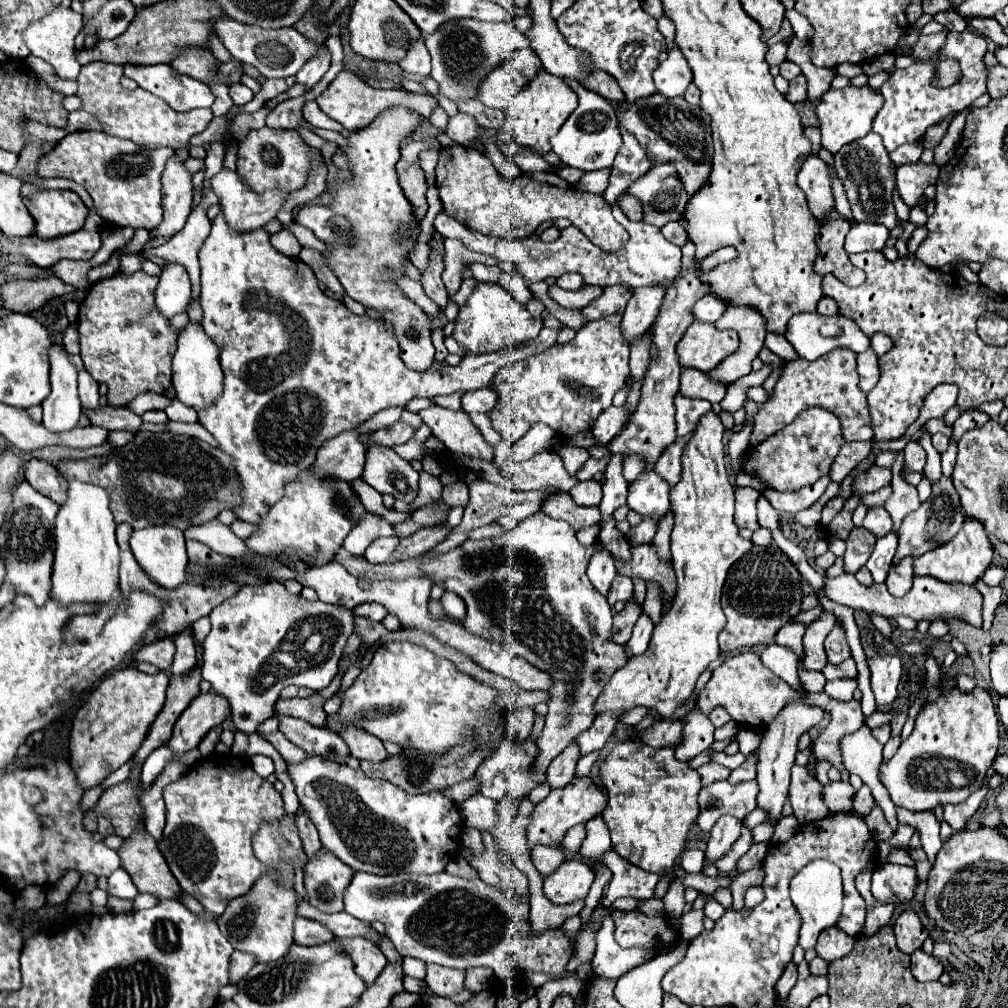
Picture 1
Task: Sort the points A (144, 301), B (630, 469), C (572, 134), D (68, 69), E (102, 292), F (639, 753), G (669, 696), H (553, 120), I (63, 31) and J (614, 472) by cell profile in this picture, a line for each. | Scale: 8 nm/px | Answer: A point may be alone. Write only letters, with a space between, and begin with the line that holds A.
A E
B
C
D I
F
G
H
J

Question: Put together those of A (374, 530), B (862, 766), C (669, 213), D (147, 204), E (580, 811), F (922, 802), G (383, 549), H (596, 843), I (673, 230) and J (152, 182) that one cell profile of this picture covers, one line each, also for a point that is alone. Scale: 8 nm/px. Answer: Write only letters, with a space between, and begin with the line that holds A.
A
B
C
D J
E
F
G
H
I

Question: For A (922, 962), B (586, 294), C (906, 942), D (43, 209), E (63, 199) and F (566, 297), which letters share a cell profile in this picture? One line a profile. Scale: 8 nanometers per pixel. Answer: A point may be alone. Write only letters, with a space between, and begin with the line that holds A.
A
B F
C
D E

